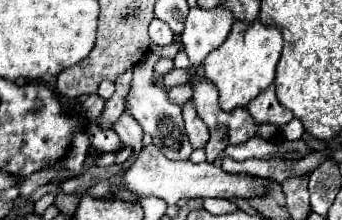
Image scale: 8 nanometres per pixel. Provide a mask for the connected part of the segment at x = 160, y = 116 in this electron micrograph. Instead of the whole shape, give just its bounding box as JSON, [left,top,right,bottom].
[127,54,191,152]

